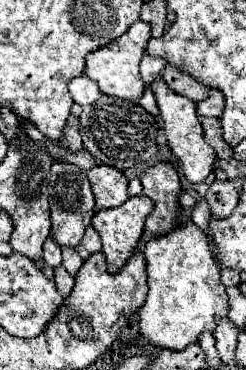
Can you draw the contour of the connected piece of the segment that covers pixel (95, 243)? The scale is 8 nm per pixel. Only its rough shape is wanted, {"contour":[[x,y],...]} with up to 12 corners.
{"contour":[[94,227],[86,229],[78,255],[88,259],[100,251],[100,237]]}

